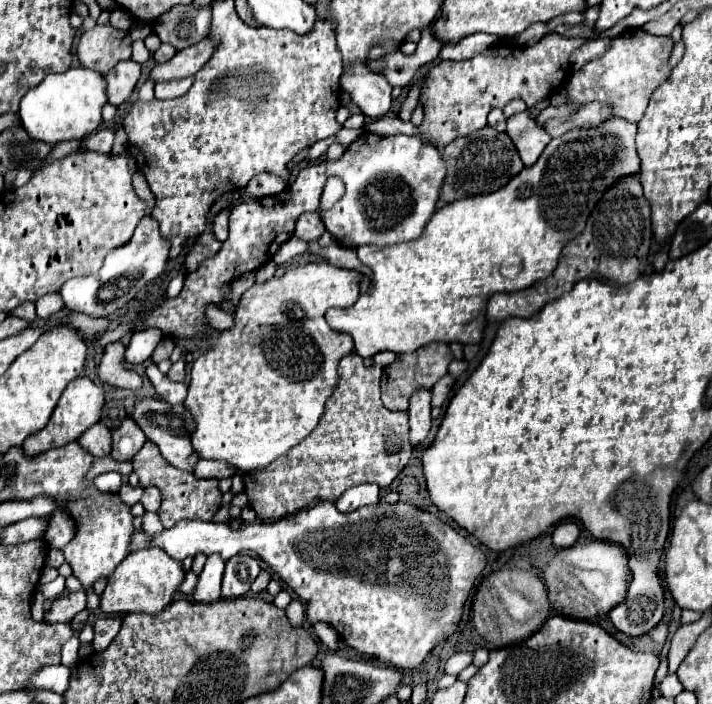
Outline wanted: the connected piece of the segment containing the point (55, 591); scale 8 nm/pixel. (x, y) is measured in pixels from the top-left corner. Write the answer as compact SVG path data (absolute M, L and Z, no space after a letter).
M57 576L53 582L49 582L49 584L41 584L39 590L43 592L45 598L55 600L57 596L61 596L61 594L65 592L65 578L63 578L63 576Z

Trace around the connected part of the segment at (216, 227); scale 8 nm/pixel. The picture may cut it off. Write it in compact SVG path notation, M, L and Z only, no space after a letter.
M223 210L213 220L213 234L219 242L225 242L227 238L227 218L229 218L229 210Z

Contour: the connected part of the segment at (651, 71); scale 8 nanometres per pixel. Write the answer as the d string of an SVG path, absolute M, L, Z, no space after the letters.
M641 28L637 30L627 30L621 36L613 40L613 46L597 60L585 64L579 72L573 72L573 76L567 82L567 92L571 98L571 106L561 106L561 108L545 108L541 110L545 114L545 120L549 118L569 118L579 106L587 102L603 102L611 104L615 110L615 116L625 118L629 122L639 122L647 110L649 98L655 92L657 86L661 86L669 78L669 54L671 54L671 38L665 36L651 36L643 32Z

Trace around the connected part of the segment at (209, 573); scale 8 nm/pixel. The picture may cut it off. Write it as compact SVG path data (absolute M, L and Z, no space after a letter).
M211 554L205 562L203 572L199 574L199 582L195 588L195 602L215 602L221 598L221 582L223 582L223 566L225 560L219 554Z

